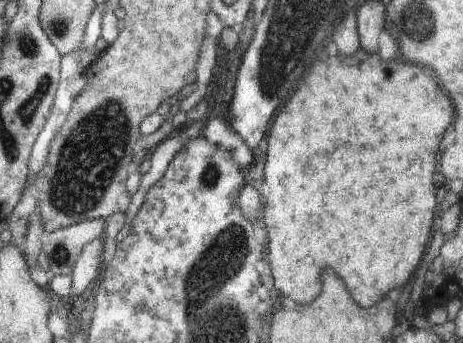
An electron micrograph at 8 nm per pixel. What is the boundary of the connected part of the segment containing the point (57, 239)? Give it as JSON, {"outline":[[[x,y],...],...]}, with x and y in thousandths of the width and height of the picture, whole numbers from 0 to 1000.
{"outline":[[[199,638],[99,679],[91,729],[108,758],[119,802],[156,799],[156,784],[181,717],[203,697],[225,694],[229,641]]]}

